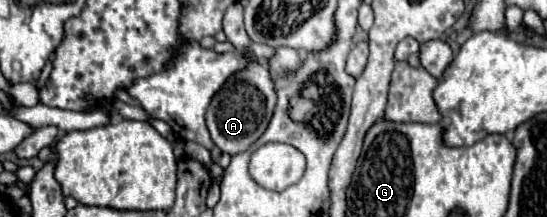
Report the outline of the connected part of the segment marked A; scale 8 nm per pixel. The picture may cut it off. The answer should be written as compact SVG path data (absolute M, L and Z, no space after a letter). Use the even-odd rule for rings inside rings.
M252 59L242 71L236 73L238 81L226 81L222 89L212 97L206 109L206 125L214 145L228 155L238 155L246 151L268 127L274 107L276 107L276 89L270 75L270 69Z

